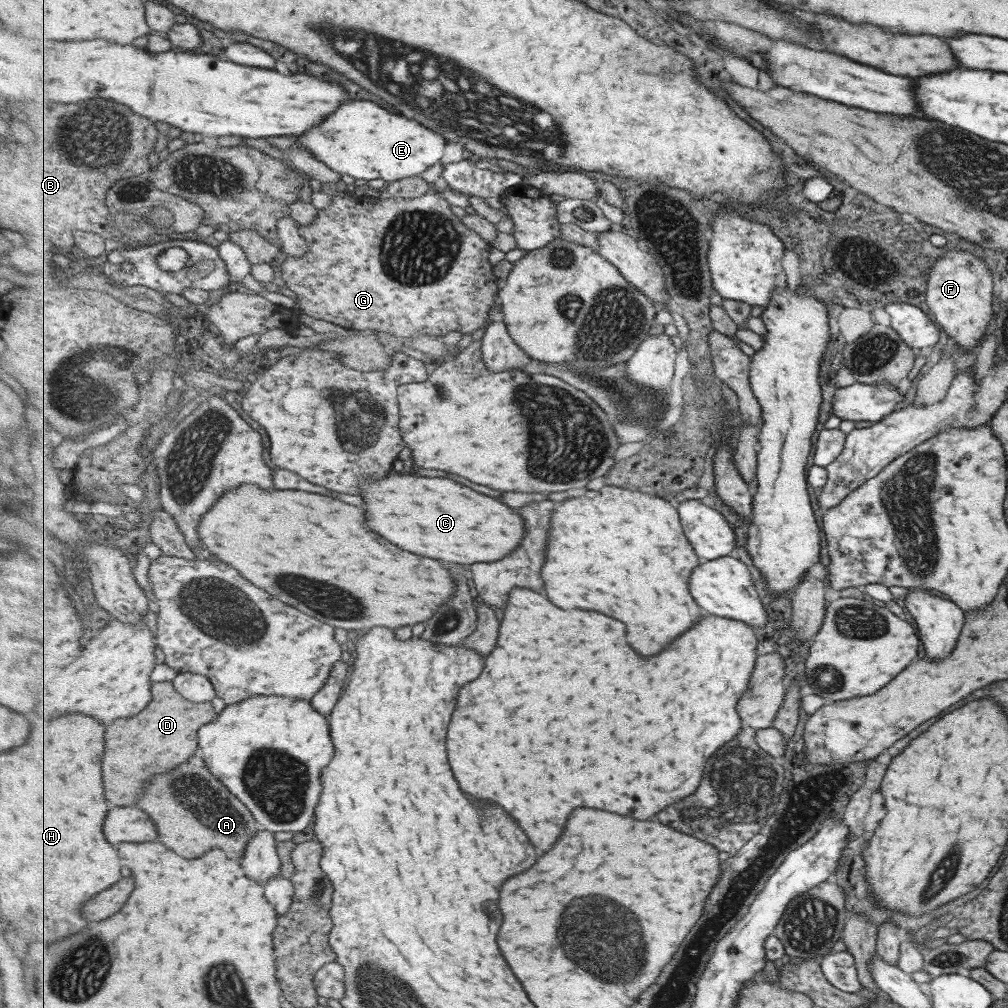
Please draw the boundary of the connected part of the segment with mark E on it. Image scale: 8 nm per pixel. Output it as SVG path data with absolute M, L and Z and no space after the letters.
M369 100L347 102L337 108L325 124L319 124L313 132L305 132L305 136L299 135L299 144L335 172L354 179L383 179L389 183L417 176L441 162L445 156L446 141L443 133L433 132L419 122L393 114Z

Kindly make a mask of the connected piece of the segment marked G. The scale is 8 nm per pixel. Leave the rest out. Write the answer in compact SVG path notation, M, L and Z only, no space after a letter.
M432 192L415 199L395 197L379 200L378 197L335 195L330 205L319 209L317 220L313 220L311 226L299 225L300 233L307 239L307 245L309 245L307 254L301 258L282 256L281 277L286 286L296 294L299 311L314 319L329 321L348 330L393 332L396 337L423 336L423 334L447 336L449 332L455 332L455 330L462 334L471 334L479 328L488 327L492 323L491 308L498 300L498 292L503 281L496 275L495 265L489 262L491 244L481 234L470 229L457 214L453 214L451 205L443 195Z

